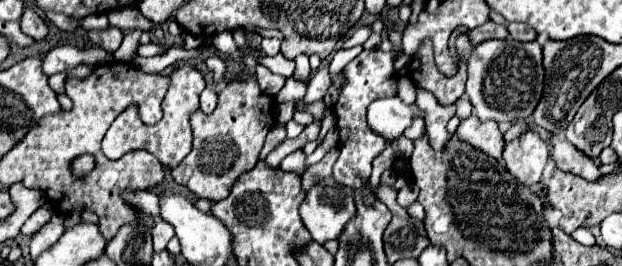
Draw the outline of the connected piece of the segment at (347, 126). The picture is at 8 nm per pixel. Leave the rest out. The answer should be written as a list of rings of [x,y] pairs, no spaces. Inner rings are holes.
[[[380,48],[374,50],[362,50],[360,56],[356,56],[346,68],[346,84],[340,92],[338,102],[334,104],[334,114],[338,118],[336,126],[340,132],[340,156],[332,168],[332,176],[338,184],[346,184],[350,188],[362,188],[364,182],[370,178],[372,160],[386,148],[386,140],[382,136],[376,136],[372,130],[368,130],[366,124],[366,108],[372,100],[380,96],[394,96],[396,94],[396,78],[394,78],[394,58],[390,52],[382,52]]]

